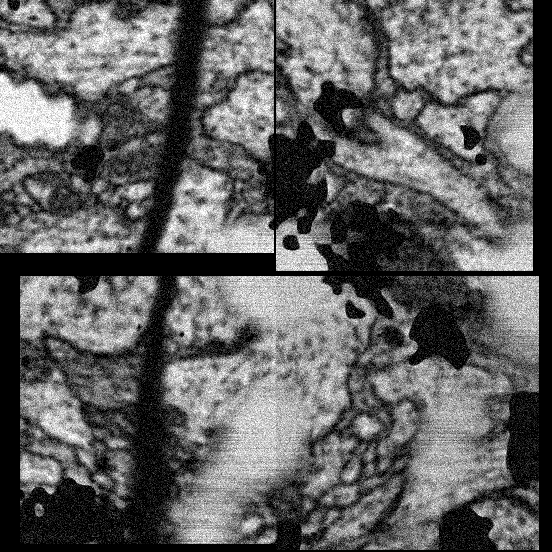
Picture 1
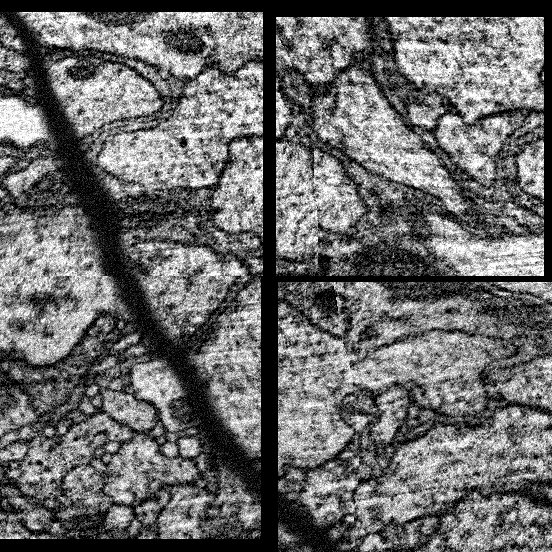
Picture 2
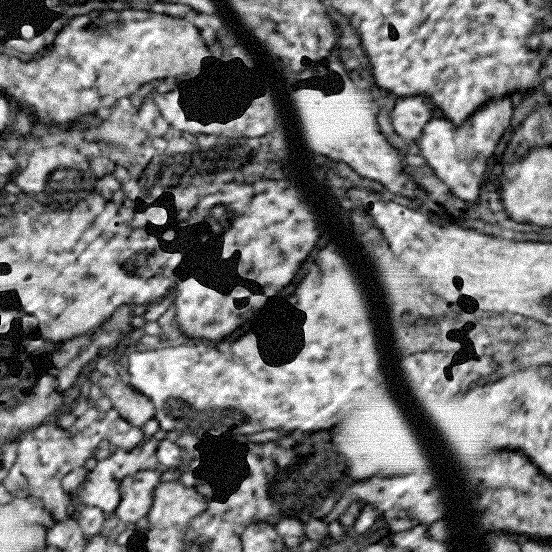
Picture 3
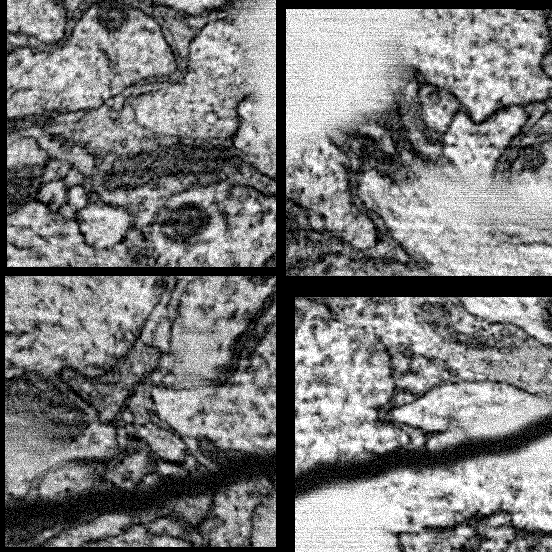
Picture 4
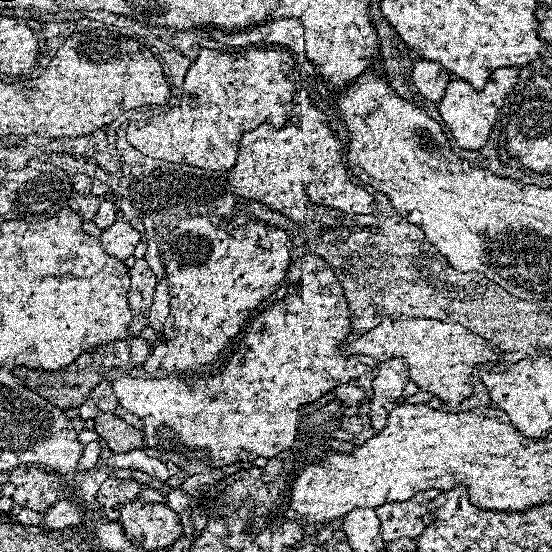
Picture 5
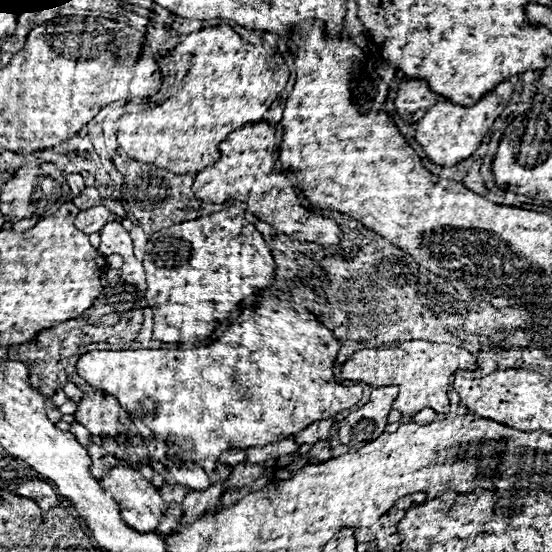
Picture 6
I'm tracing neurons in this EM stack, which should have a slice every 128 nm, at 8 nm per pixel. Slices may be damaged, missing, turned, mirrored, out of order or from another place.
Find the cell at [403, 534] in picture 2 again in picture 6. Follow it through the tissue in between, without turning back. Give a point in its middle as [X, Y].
[381, 536]

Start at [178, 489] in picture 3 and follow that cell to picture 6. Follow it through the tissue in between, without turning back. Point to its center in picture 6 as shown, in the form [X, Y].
[140, 505]

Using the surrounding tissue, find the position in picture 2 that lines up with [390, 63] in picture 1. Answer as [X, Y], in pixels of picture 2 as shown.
[409, 64]

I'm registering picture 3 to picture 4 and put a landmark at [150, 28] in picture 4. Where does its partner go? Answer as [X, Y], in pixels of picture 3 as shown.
[167, 25]

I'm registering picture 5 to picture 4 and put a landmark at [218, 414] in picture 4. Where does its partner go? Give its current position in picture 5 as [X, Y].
[192, 404]

